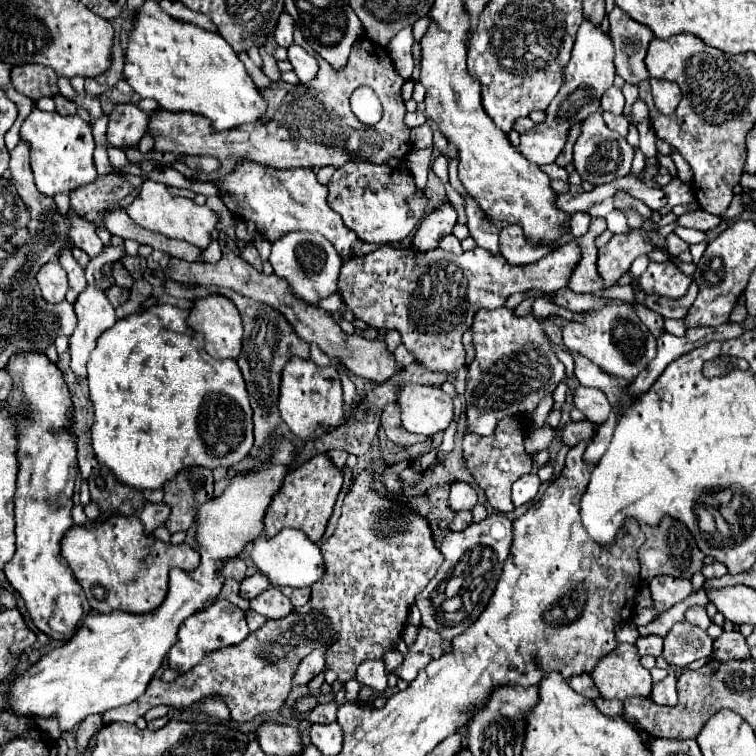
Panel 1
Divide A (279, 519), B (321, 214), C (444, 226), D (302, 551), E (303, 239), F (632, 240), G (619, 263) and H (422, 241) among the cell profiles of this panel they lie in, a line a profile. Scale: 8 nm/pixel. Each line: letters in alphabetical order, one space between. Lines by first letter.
A
B
C H
D
E
F G

